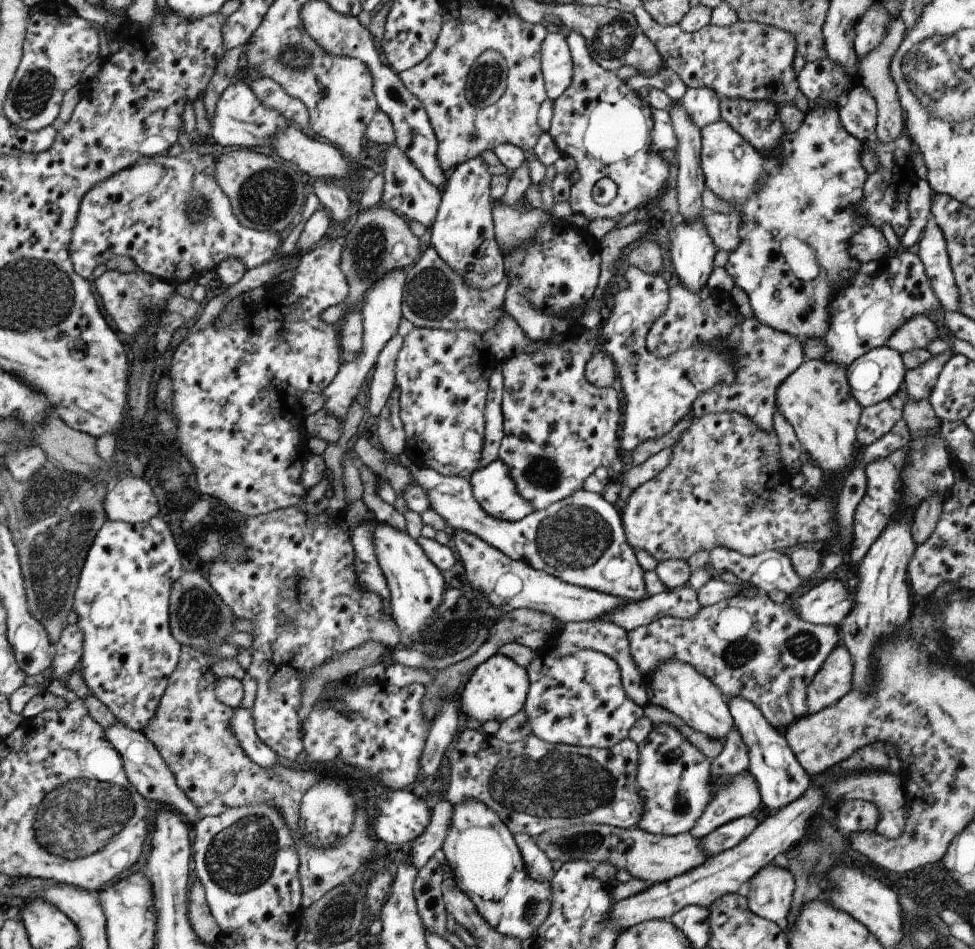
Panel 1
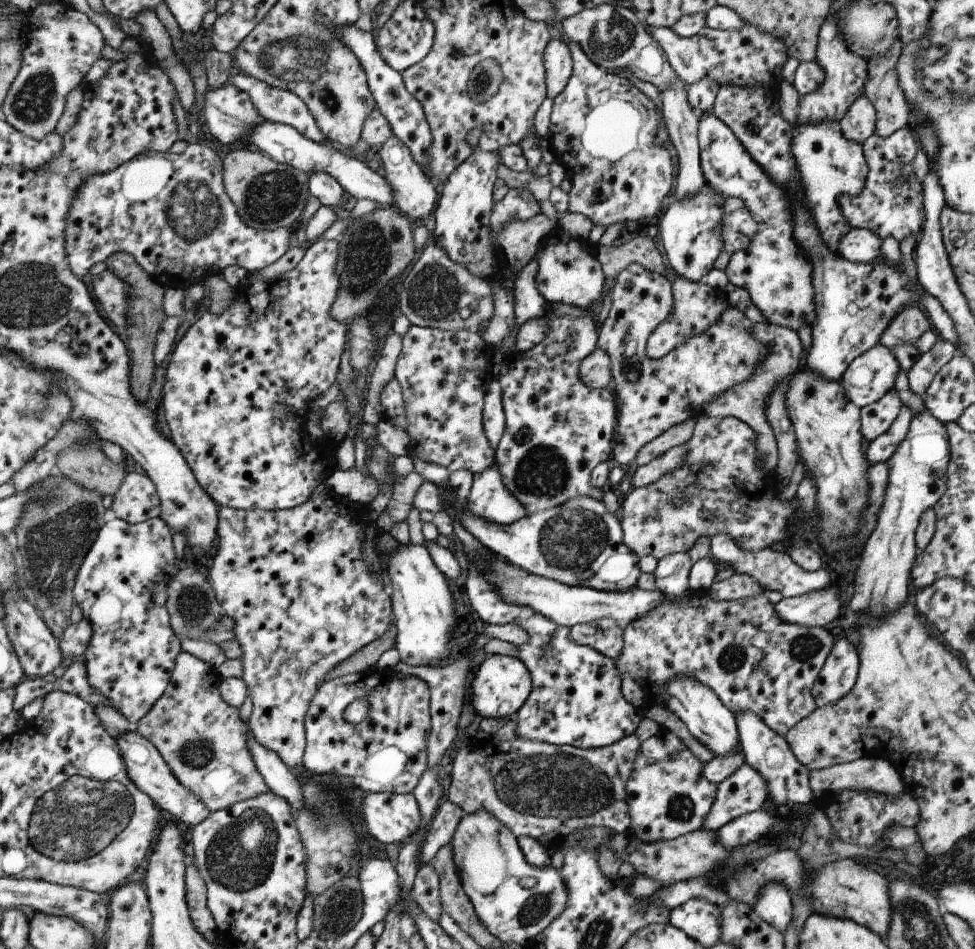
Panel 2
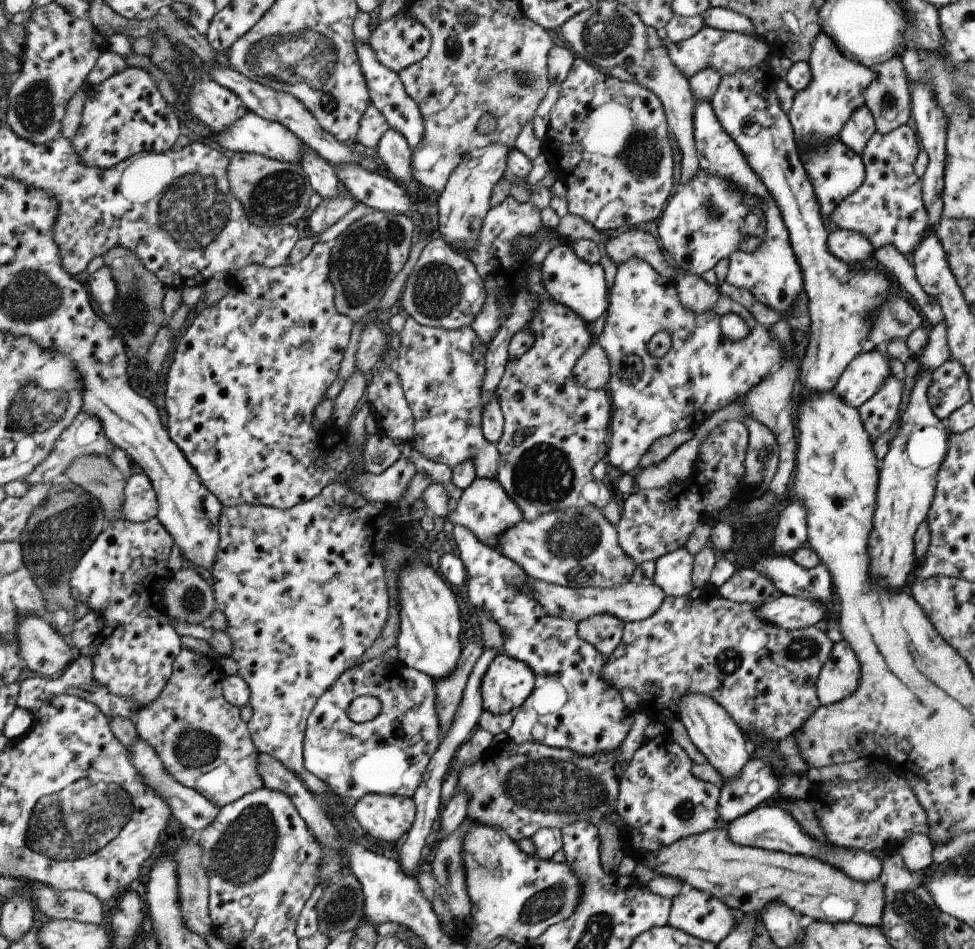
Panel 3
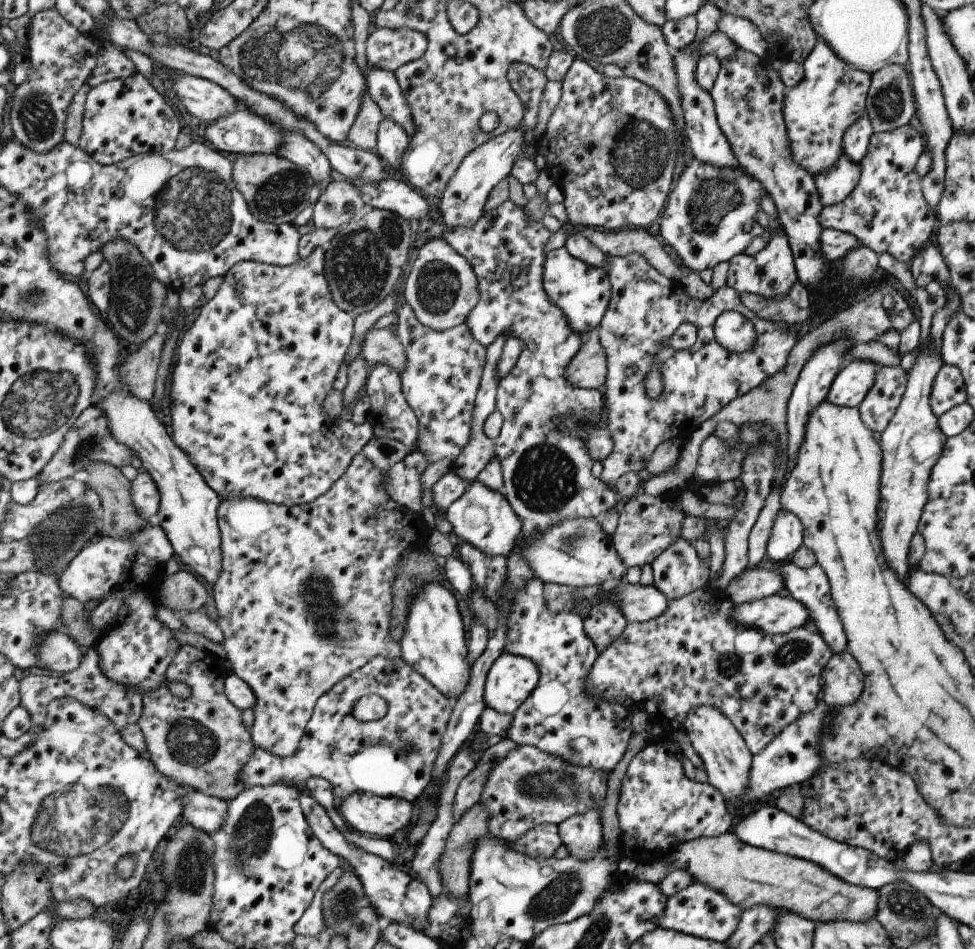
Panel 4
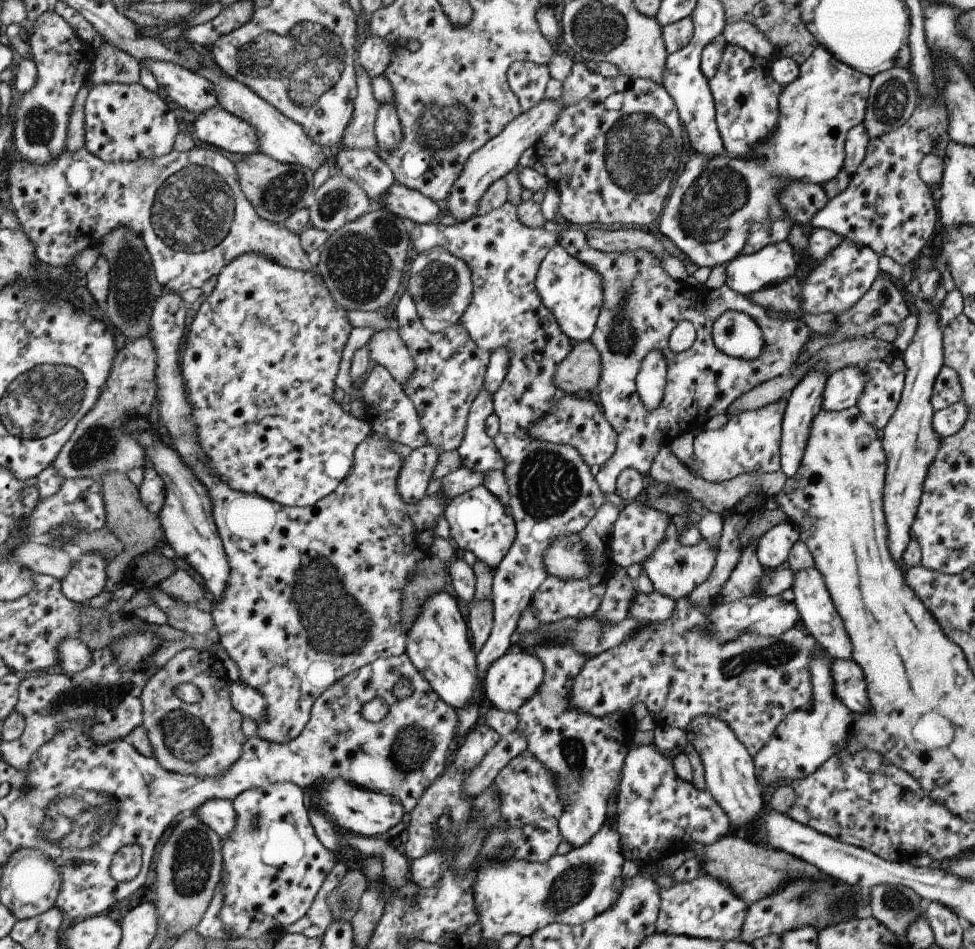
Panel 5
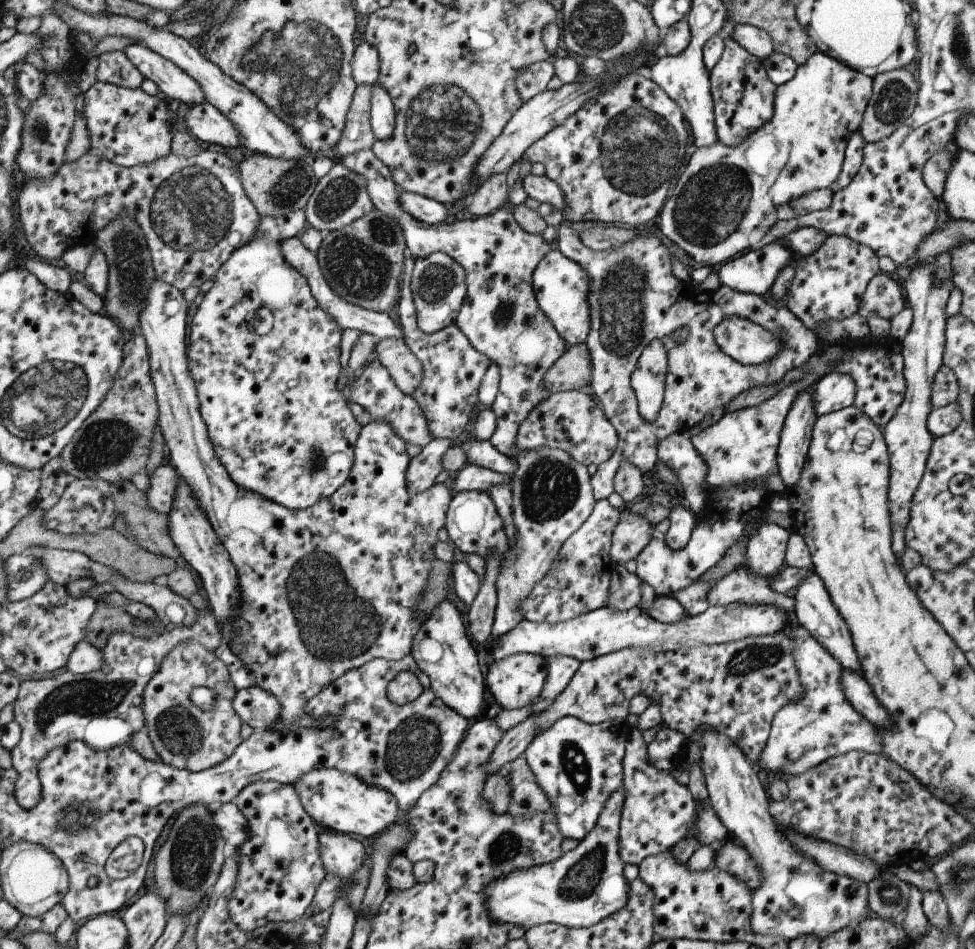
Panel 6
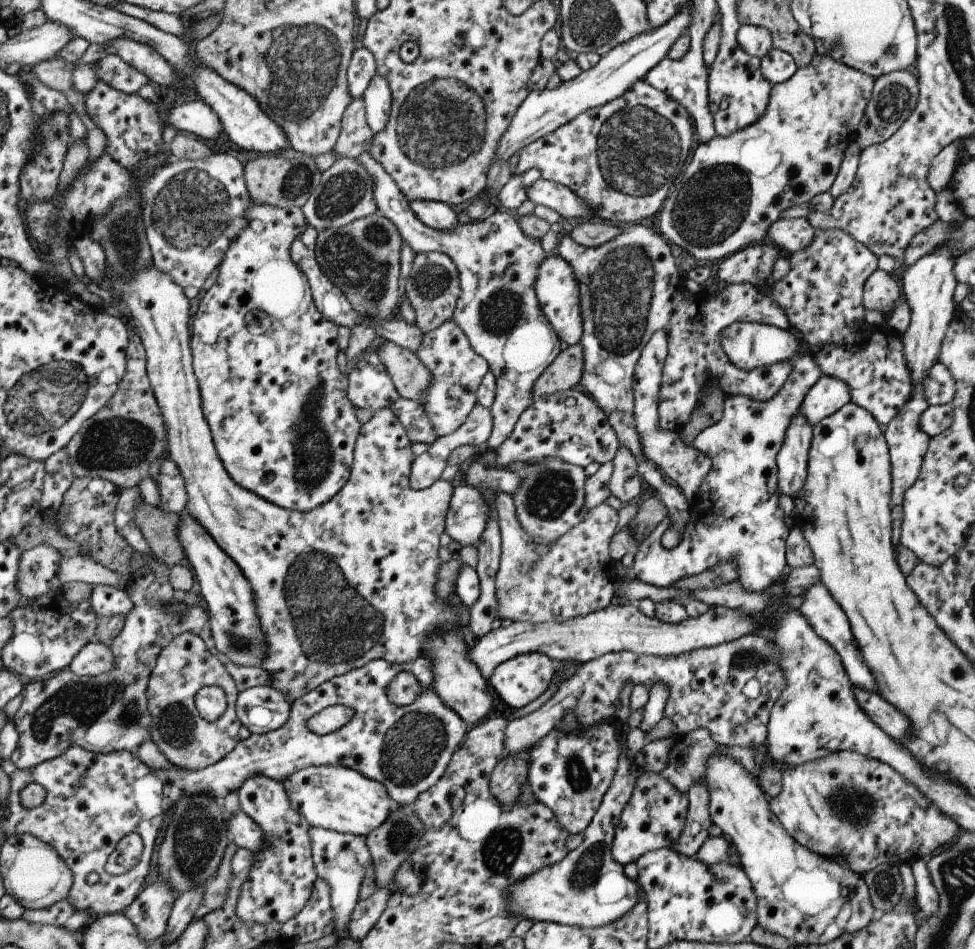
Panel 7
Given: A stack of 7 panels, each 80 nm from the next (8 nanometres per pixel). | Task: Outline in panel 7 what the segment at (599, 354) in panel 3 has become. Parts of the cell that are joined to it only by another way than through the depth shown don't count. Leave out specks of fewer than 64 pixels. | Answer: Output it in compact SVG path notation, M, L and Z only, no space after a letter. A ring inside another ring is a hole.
M579 342L569 345L553 359L553 362L533 383L534 396L540 397L557 391L572 389L582 375L582 346Z

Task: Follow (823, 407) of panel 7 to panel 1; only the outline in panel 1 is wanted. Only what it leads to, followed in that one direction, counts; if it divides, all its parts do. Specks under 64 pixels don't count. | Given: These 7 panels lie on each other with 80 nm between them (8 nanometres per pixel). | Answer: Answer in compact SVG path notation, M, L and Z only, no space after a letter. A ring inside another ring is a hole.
M873 347L865 354L858 356L846 366L846 379L851 396L860 407L868 407L898 394L906 368L903 366L901 354L887 347Z

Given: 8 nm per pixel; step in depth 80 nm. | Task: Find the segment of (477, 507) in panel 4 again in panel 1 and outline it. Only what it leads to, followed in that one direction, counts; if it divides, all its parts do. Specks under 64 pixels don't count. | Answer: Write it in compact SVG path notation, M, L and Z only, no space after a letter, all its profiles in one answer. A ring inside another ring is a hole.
M495 459L482 469L477 469L471 473L468 481L472 488L473 498L477 504L489 515L496 519L515 522L524 516L531 514L535 509L515 490L512 478L509 476L509 467Z

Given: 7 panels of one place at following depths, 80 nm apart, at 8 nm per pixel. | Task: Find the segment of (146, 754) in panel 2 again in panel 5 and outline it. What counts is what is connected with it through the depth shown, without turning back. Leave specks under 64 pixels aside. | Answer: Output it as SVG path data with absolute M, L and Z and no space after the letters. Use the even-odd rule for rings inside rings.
M207 800L194 812L195 816L203 824L207 824L221 841L224 841L227 834L235 828L235 810L229 800Z

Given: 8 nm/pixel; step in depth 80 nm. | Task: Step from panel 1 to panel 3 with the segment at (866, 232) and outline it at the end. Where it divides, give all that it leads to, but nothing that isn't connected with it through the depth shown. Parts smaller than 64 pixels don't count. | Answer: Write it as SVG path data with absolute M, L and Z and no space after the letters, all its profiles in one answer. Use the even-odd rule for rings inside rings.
M837 229L829 233L826 247L831 255L850 266L864 264L875 251L864 234L847 229Z

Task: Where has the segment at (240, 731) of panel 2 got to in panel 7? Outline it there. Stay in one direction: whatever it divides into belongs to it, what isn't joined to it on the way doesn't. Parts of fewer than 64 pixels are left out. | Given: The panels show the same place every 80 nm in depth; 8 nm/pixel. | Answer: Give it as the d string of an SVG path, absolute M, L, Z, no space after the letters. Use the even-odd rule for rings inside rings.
M193 633L177 635L157 655L147 681L148 736L177 769L196 771L214 765L229 754L239 741L237 730L242 724L234 711L238 690L229 673L209 649L209 644ZM211 685L224 692L226 707L213 722L207 722L196 717L193 697L196 690Z

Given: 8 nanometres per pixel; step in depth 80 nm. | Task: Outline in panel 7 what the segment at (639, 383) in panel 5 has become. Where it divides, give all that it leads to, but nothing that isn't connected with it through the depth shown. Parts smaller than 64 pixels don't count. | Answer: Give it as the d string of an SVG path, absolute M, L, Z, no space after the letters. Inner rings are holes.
M667 330L655 331L649 340L643 345L639 358L636 360L631 382L632 398L634 400L633 412L634 427L640 434L641 448L645 458L661 469L665 476L668 476L677 483L681 494L690 505L707 472L709 472L710 458L701 451L695 450L690 444L682 443L679 431L661 430L658 427L658 394L661 386L662 366L666 357Z

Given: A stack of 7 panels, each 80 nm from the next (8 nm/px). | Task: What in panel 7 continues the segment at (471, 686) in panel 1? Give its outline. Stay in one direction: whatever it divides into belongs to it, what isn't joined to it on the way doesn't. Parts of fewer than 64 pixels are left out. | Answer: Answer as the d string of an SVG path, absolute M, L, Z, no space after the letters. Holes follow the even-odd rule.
M522 654L498 664L487 680L501 702L517 711L543 694L555 667L544 654Z

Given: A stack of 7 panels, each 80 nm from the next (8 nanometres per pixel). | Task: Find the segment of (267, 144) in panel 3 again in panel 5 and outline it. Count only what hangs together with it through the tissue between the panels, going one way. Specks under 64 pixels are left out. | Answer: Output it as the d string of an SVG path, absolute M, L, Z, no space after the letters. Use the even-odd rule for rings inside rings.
M213 106L195 115L193 136L205 144L230 153L249 155L257 151L255 128L247 121Z

